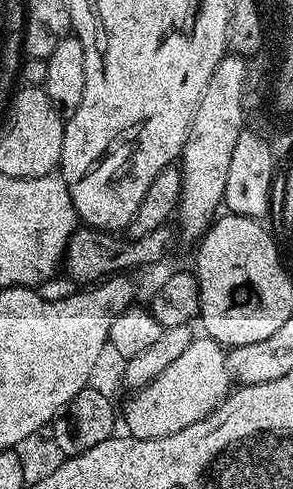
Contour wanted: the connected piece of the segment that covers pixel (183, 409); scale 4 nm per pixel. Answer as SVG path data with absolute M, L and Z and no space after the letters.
M198 336L151 383L147 383L141 389L132 394L133 397L125 405L125 417L123 413L123 425L127 428L128 436L139 439L159 439L163 435L175 435L175 431L183 431L183 427L191 427L191 423L199 423L211 411L221 406L221 402L231 392L231 374L229 372L229 359L226 350L210 337Z

